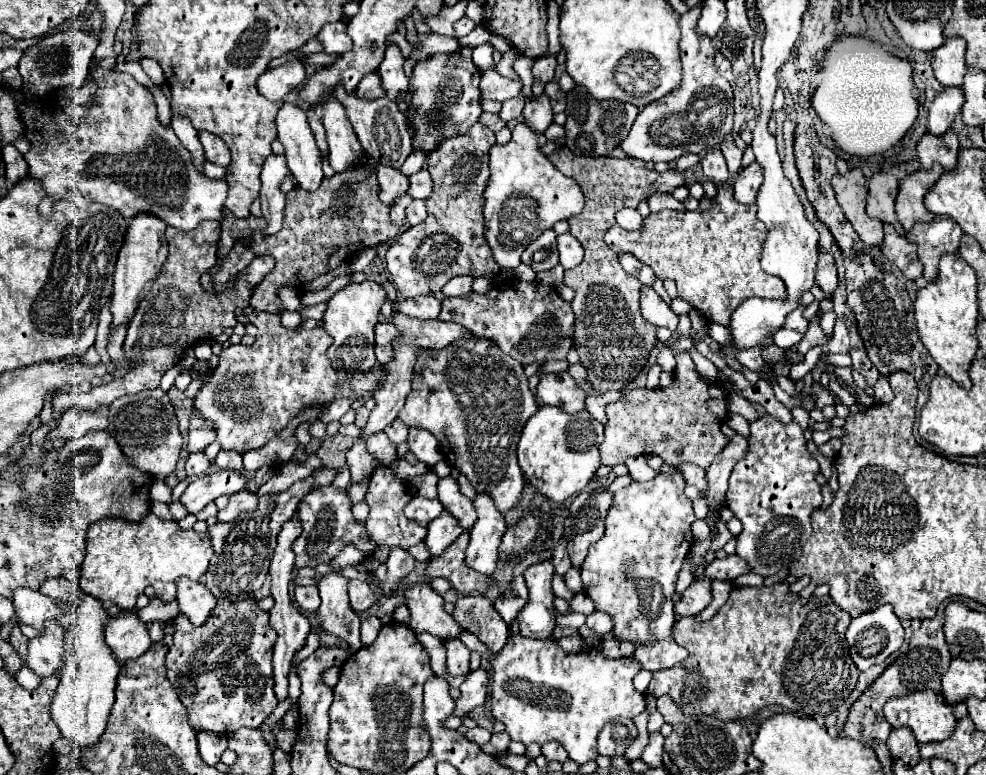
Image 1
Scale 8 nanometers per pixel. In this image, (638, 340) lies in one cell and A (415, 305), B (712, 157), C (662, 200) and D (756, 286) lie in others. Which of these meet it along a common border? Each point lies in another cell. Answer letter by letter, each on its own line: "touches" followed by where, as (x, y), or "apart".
A: apart
B: apart
C: touches (658, 192)
D: touches (605, 240)

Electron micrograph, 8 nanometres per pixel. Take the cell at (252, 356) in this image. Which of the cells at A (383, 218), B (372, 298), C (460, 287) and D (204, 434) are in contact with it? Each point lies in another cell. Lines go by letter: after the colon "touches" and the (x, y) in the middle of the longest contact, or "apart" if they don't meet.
A: touches (267, 311)
B: touches (327, 349)
C: apart
D: touches (210, 420)

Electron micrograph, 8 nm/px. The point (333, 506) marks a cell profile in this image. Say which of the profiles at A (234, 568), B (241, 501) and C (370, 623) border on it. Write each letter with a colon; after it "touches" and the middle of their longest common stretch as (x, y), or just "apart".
A: touches (308, 493)
B: apart
C: apart

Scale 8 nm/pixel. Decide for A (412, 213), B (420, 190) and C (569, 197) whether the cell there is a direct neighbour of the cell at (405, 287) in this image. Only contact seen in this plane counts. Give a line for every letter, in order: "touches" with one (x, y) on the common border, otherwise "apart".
A: touches (426, 215)
B: touches (431, 181)
C: touches (482, 215)

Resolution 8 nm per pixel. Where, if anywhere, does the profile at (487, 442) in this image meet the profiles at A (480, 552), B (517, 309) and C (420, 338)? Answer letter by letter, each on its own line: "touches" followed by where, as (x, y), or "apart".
A: touches (492, 502)
B: touches (500, 349)
C: touches (415, 362)

